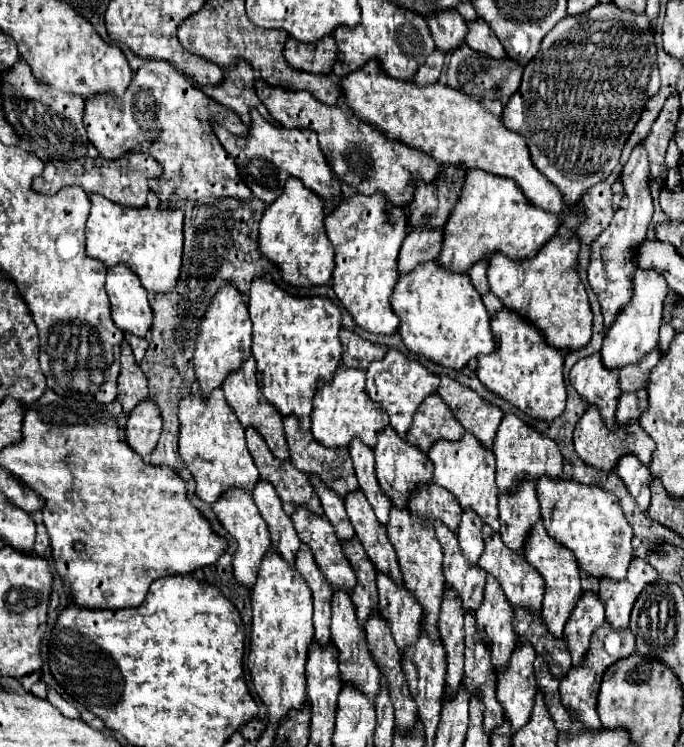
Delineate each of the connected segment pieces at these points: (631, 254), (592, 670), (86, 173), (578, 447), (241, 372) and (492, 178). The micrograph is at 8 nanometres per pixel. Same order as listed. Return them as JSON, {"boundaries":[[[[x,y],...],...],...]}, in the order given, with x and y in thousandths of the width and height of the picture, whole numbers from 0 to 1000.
{"boundaries":[[[[931,193],[911,222],[908,230],[911,241],[911,268],[905,281],[899,284],[893,300],[887,308],[879,311],[879,316],[864,327],[864,353],[861,353],[861,380],[867,391],[876,399],[885,439],[893,439],[902,420],[914,412],[914,407],[923,402],[923,369],[928,364],[928,332],[943,321],[946,305],[952,300],[955,289],[955,270],[949,257],[949,230],[946,230],[946,203],[937,193]]],[[[882,835],[870,843],[858,878],[852,881],[852,886],[846,892],[838,892],[817,916],[817,932],[820,932],[823,945],[832,950],[838,964],[846,964],[852,972],[858,972],[864,977],[879,975],[879,967],[873,959],[873,929],[876,929],[879,908],[893,889],[899,889],[908,881],[923,878],[925,873],[928,873],[928,851],[923,849],[923,843],[905,846],[905,843],[893,841],[890,835]]],[[[186,206],[174,214],[118,212],[110,217],[69,217],[66,230],[48,241],[48,254],[57,260],[80,260],[95,249],[118,249],[127,260],[148,260],[174,276],[209,278],[215,276],[215,257],[218,257],[215,244],[221,238],[232,238],[235,233],[238,230],[232,220],[212,206]]],[[[861,544],[858,552],[849,557],[841,578],[838,578],[838,600],[858,624],[864,624],[870,629],[879,629],[879,632],[893,632],[902,624],[905,613],[914,610],[914,608],[931,610],[937,616],[937,621],[943,621],[949,627],[952,624],[952,610],[955,610],[955,602],[958,602],[958,592],[940,578],[937,570],[934,570],[931,581],[920,581],[914,573],[905,573],[905,578],[893,578],[882,568],[876,549]]],[[[367,477],[367,479],[361,482],[361,487],[355,487],[346,498],[341,498],[341,501],[332,503],[332,509],[326,511],[326,527],[329,527],[332,541],[338,544],[338,549],[341,549],[344,557],[349,560],[349,568],[352,568],[355,573],[364,573],[364,570],[373,573],[373,576],[385,584],[385,589],[390,592],[396,608],[402,608],[402,613],[408,613],[408,616],[417,618],[417,616],[423,616],[423,600],[420,600],[417,578],[414,578],[414,560],[411,560],[411,554],[387,535],[387,530],[382,527],[382,522],[379,522],[379,517],[376,517],[373,495],[376,495],[376,490],[373,490],[373,482],[370,482],[370,477]]],[[[683,228],[674,262],[648,303],[648,329],[639,351],[651,361],[680,367],[694,351],[709,348],[724,337],[732,337],[747,348],[770,348],[814,313],[814,305],[817,292],[776,276],[750,241],[700,228]]]]}

